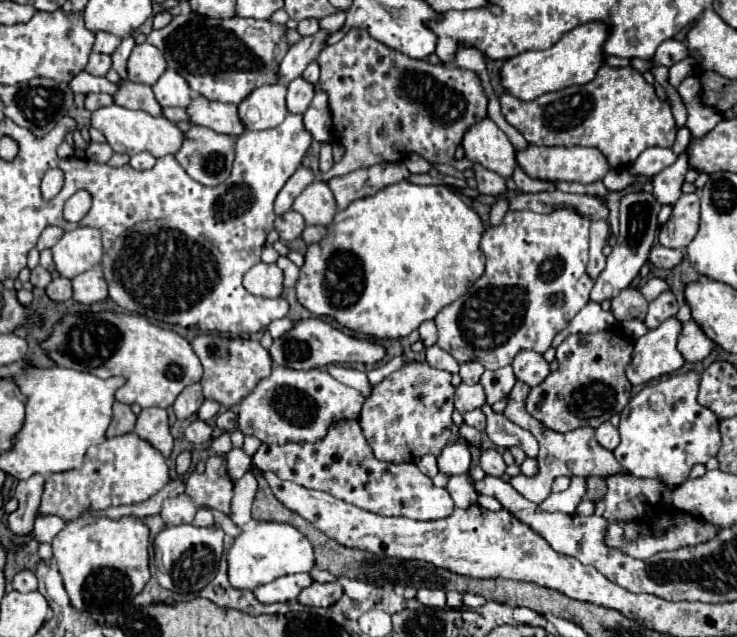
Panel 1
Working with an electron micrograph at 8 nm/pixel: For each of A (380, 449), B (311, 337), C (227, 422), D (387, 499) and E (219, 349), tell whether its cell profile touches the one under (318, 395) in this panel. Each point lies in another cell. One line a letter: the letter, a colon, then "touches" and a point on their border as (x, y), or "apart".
A: touches (361, 407)
B: touches (298, 369)
C: touches (236, 419)
D: touches (310, 441)
E: touches (255, 385)

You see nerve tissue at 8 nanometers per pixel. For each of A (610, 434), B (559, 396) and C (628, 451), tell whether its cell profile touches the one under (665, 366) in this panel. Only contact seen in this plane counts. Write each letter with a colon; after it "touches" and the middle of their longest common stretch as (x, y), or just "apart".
A: apart
B: touches (628, 365)
C: touches (659, 378)

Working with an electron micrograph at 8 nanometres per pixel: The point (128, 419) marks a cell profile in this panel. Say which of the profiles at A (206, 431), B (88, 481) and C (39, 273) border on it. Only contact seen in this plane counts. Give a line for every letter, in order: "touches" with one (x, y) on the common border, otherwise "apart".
A: apart
B: touches (121, 434)
C: apart

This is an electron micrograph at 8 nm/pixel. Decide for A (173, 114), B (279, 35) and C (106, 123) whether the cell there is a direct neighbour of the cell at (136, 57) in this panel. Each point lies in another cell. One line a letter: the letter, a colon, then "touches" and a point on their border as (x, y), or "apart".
A: apart
B: touches (159, 51)
C: apart

